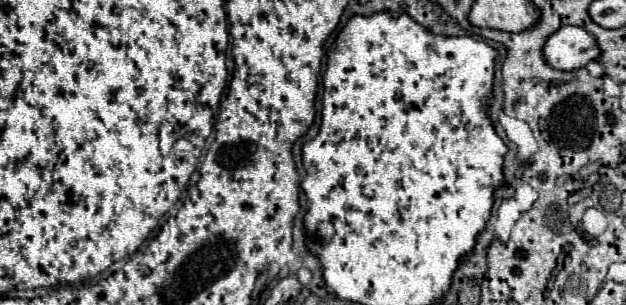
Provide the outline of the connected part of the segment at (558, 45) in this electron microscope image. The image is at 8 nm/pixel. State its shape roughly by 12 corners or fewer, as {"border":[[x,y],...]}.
{"border":[[578,26],[546,38],[546,64],[578,70],[596,60],[596,40]]}

